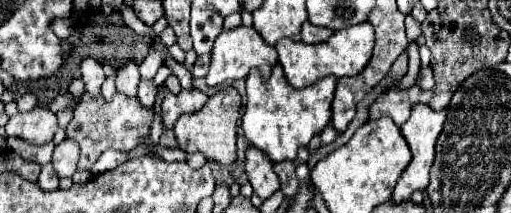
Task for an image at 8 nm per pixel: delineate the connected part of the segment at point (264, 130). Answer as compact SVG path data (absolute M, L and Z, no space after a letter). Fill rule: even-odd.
M276 64L270 72L270 78L262 78L258 70L250 70L246 78L246 110L242 116L242 128L248 142L262 152L268 154L272 162L282 160L296 160L298 146L308 146L314 134L322 132L324 126L330 122L330 104L334 98L336 78L326 76L318 80L314 86L296 90L288 84L282 66Z

